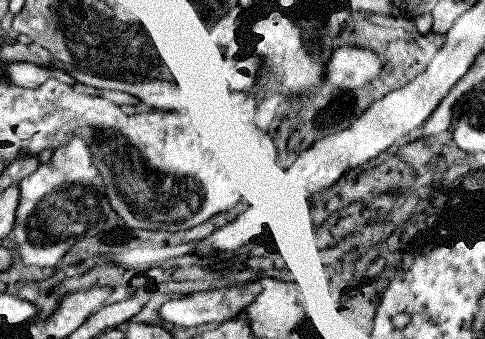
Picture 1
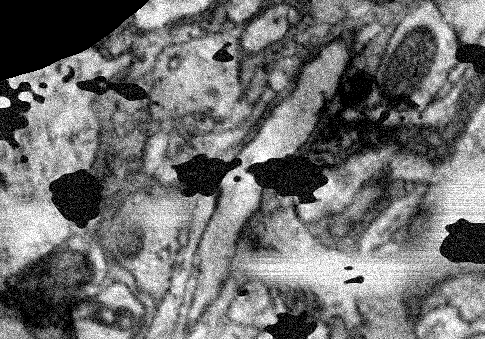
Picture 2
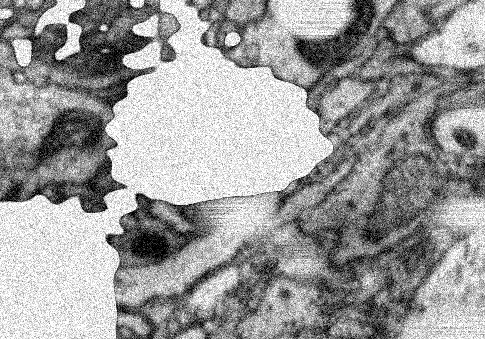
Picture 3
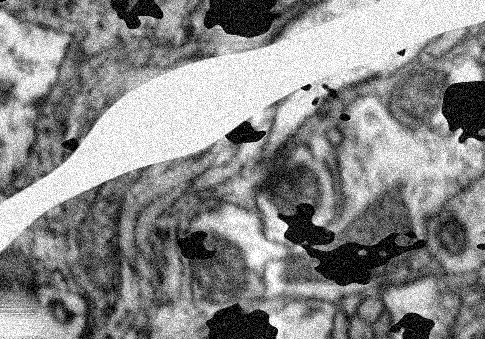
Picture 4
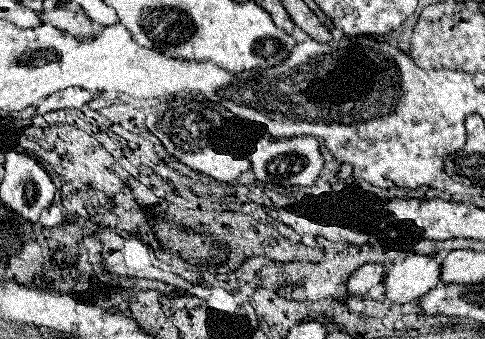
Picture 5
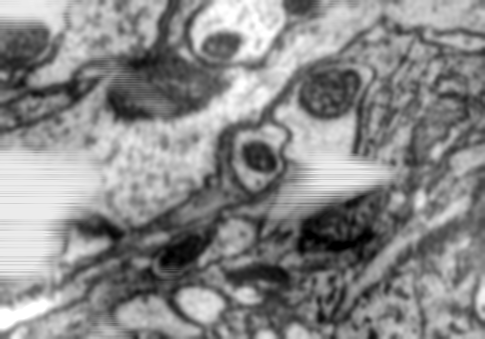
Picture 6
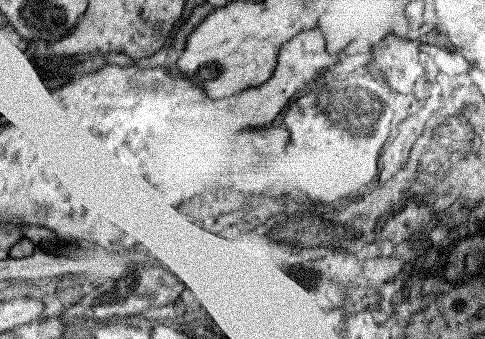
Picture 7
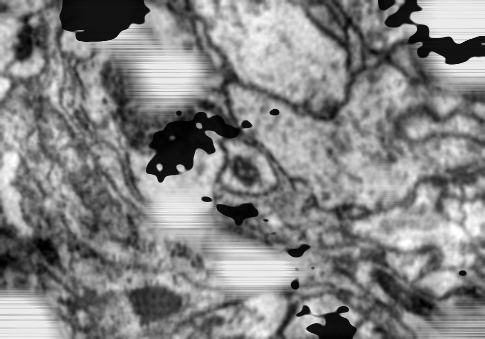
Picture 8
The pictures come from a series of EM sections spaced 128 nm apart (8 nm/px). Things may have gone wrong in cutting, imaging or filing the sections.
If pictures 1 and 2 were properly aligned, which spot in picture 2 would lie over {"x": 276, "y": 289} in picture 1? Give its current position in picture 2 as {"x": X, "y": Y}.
{"x": 214, "y": 104}

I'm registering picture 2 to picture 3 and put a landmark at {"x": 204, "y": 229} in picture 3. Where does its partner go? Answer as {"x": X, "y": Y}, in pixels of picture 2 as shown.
{"x": 312, "y": 131}

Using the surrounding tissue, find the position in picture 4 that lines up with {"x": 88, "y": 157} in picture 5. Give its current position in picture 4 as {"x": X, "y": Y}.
{"x": 109, "y": 301}

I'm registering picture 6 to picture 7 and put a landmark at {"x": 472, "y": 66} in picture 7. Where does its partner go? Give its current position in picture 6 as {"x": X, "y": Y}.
{"x": 462, "y": 35}

